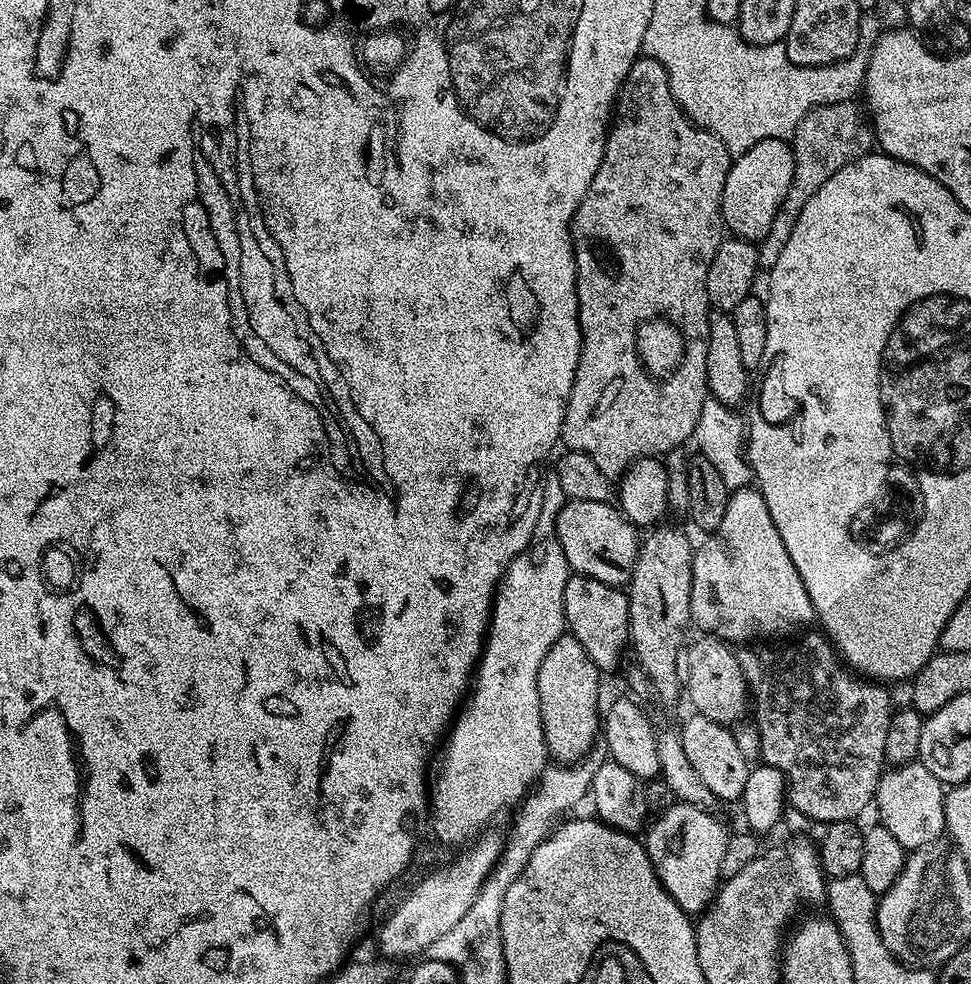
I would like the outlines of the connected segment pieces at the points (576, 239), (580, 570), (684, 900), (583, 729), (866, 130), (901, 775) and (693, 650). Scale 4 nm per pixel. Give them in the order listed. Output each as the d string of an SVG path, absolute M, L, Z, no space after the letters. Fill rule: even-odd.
M641 55L632 63L628 77L620 88L619 97L614 105L614 115L610 121L606 150L602 154L602 162L590 182L590 190L586 190L586 198L578 206L578 210L572 219L572 253L576 259L576 293L578 294L578 306L580 307L580 365L574 378L574 386L570 390L570 398L566 406L564 421L560 427L560 440L565 449L573 452L581 452L590 458L602 474L609 478L620 478L624 475L633 461L644 457L663 457L672 448L681 447L686 441L693 439L698 414L702 414L702 406L709 399L708 383L706 382L706 346L708 345L708 314L710 305L706 294L706 270L714 258L714 250L718 250L721 240L725 239L726 229L724 219L720 216L720 199L722 190L726 186L726 174L730 170L733 157L729 156L726 146L714 134L710 134L704 128L697 128L691 120L685 116L684 111L678 106L674 94L670 90L668 75L658 61L649 56ZM672 314L680 326L684 328L688 336L688 348L680 348L676 356L676 364L682 364L678 372L644 372L640 370L642 360L642 348L640 348L640 334L644 326L650 324L652 318L660 318ZM644 376L676 376L670 378L666 384L654 384Z
M568 500L556 519L556 533L558 542L562 542L562 554L566 554L566 562L573 573L589 576L603 584L613 586L627 585L632 578L632 571L640 553L642 543L641 533L637 526L624 516L619 507L608 502L582 502L581 500Z
M672 802L672 805L657 818L651 821L647 829L646 847L648 857L662 882L662 886L678 902L683 912L689 914L703 913L712 903L722 883L720 863L722 854L726 854L726 846L730 835L720 820L698 806Z
M569 632L561 635L543 658L538 670L539 712L542 714L543 734L549 755L557 763L576 763L577 760L585 758L595 745L602 724L600 679L602 679L600 669L594 666L582 644Z
M856 102L824 104L804 115L802 122L798 122L796 132L790 137L790 143L794 154L794 178L790 182L790 190L786 190L786 198L782 198L782 206L778 206L778 214L774 214L774 222L770 222L770 230L766 230L766 238L758 244L760 267L764 270L770 270L774 262L778 262L778 254L782 254L782 246L786 246L790 238L790 230L794 230L798 214L802 214L802 206L806 206L806 202L818 194L822 182L838 174L842 166L873 151L874 133L861 105L859 108Z
M919 762L910 764L901 764L892 766L881 775L878 786L876 787L876 798L874 801L874 812L878 815L879 823L884 825L886 830L890 830L890 834L894 834L894 838L898 838L898 842L906 850L913 848L921 848L924 844L935 844L945 835L946 814L944 813L944 797L946 795L945 785L941 784L938 778L934 778L934 774L930 774L930 770L926 770L926 766Z
M707 634L697 635L697 640L687 645L690 656L690 676L686 681L686 696L688 692L688 700L693 704L695 711L699 715L710 718L714 722L725 726L735 725L735 720L740 720L750 708L750 697L748 695L748 687L744 681L742 670L736 661L736 652L725 641L719 640L717 636Z

